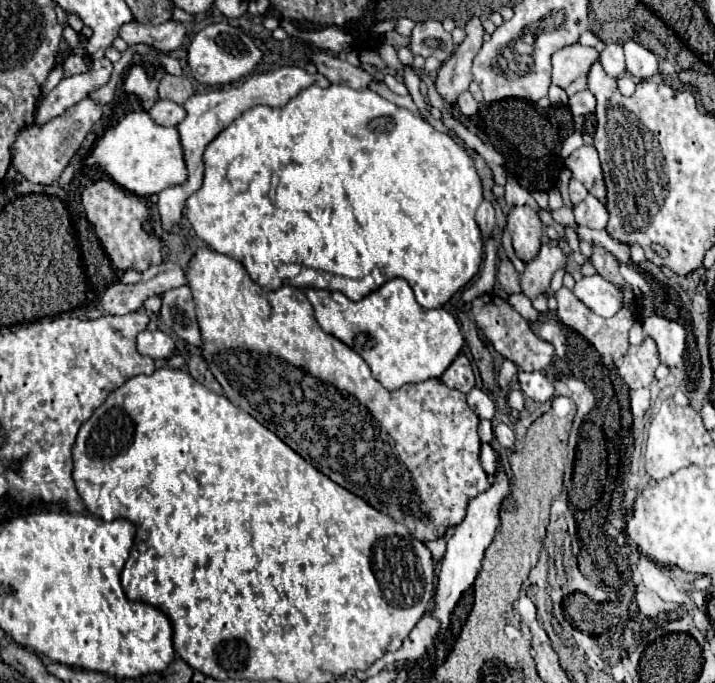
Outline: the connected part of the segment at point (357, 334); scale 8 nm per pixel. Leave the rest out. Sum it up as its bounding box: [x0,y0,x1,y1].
[305,279,465,391]

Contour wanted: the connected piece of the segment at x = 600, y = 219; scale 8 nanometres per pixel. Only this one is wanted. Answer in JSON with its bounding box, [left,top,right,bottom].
[573,195,609,229]

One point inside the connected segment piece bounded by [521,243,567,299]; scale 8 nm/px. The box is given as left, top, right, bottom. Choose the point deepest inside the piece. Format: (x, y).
(535, 280)

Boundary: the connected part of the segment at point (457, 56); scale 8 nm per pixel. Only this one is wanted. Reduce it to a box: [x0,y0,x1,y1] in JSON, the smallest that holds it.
[435,17,483,105]

